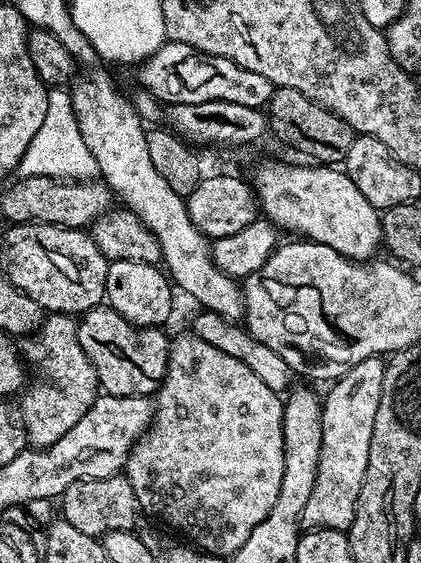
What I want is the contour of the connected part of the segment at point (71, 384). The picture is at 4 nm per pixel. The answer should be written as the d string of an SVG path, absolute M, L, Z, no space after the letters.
M49 314L35 332L36 348L32 355L36 363L52 378L52 383L44 383L41 387L25 390L19 396L18 418L28 432L28 442L32 445L47 445L58 441L78 421L82 421L82 413L94 405L96 396L102 388L98 381L98 373L86 357L86 349L78 341L76 332L77 320L71 315Z

